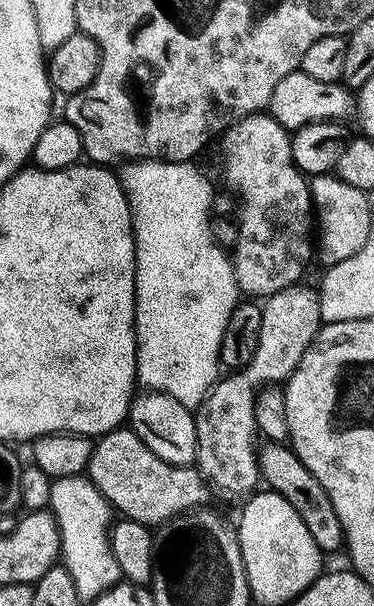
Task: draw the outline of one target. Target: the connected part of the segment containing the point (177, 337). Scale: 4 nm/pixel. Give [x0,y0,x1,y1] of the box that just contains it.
[118,160,242,408]

